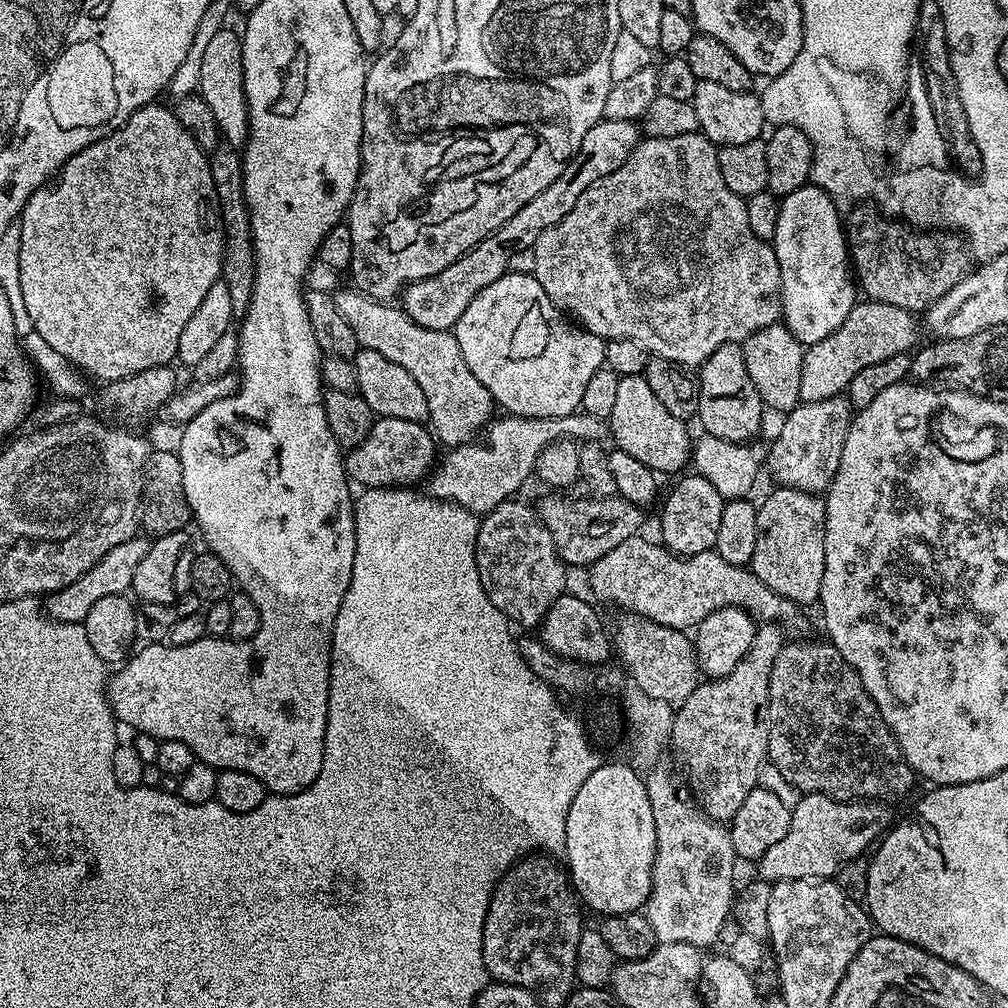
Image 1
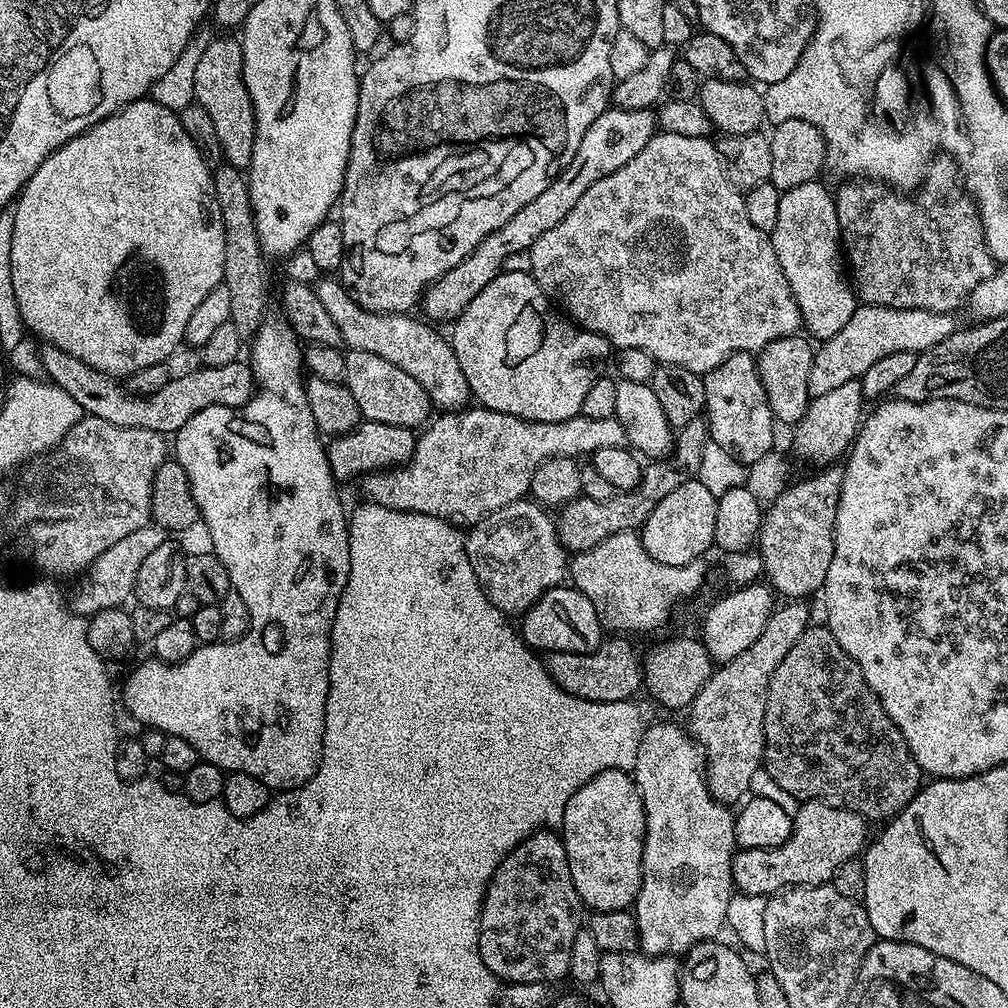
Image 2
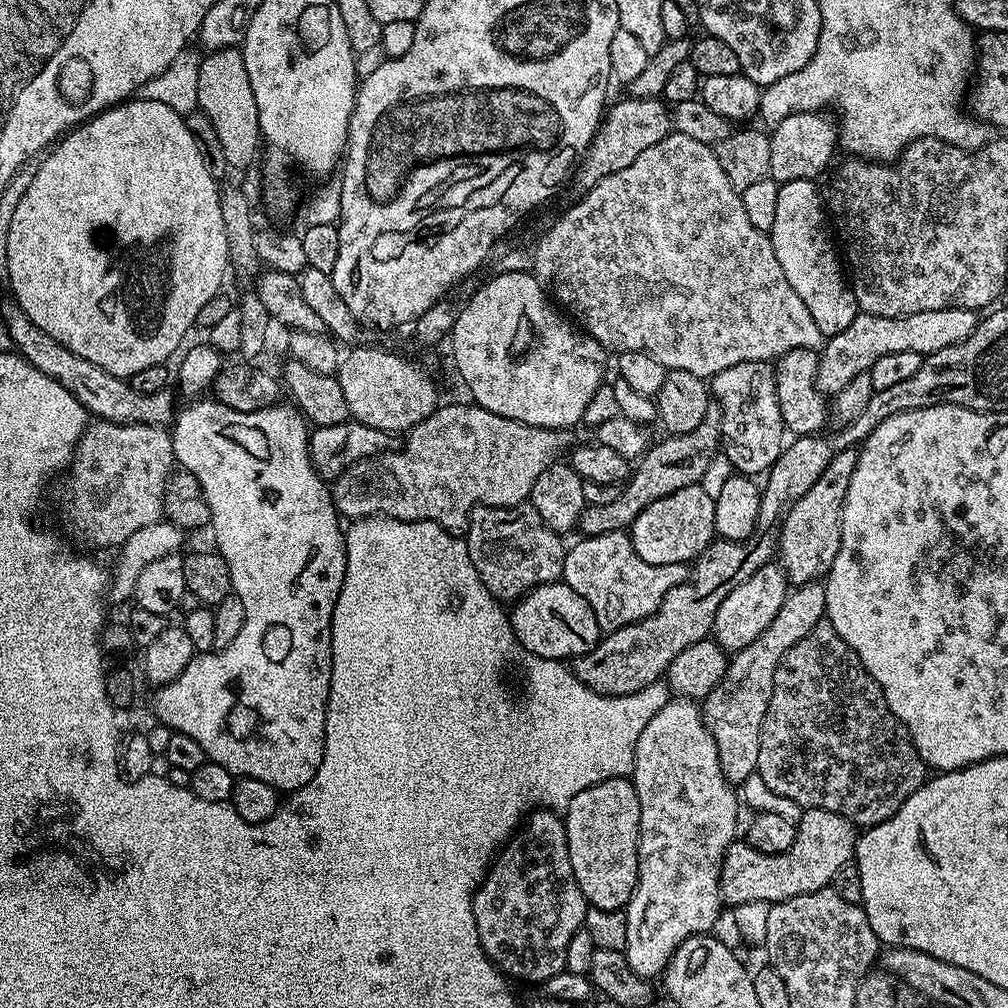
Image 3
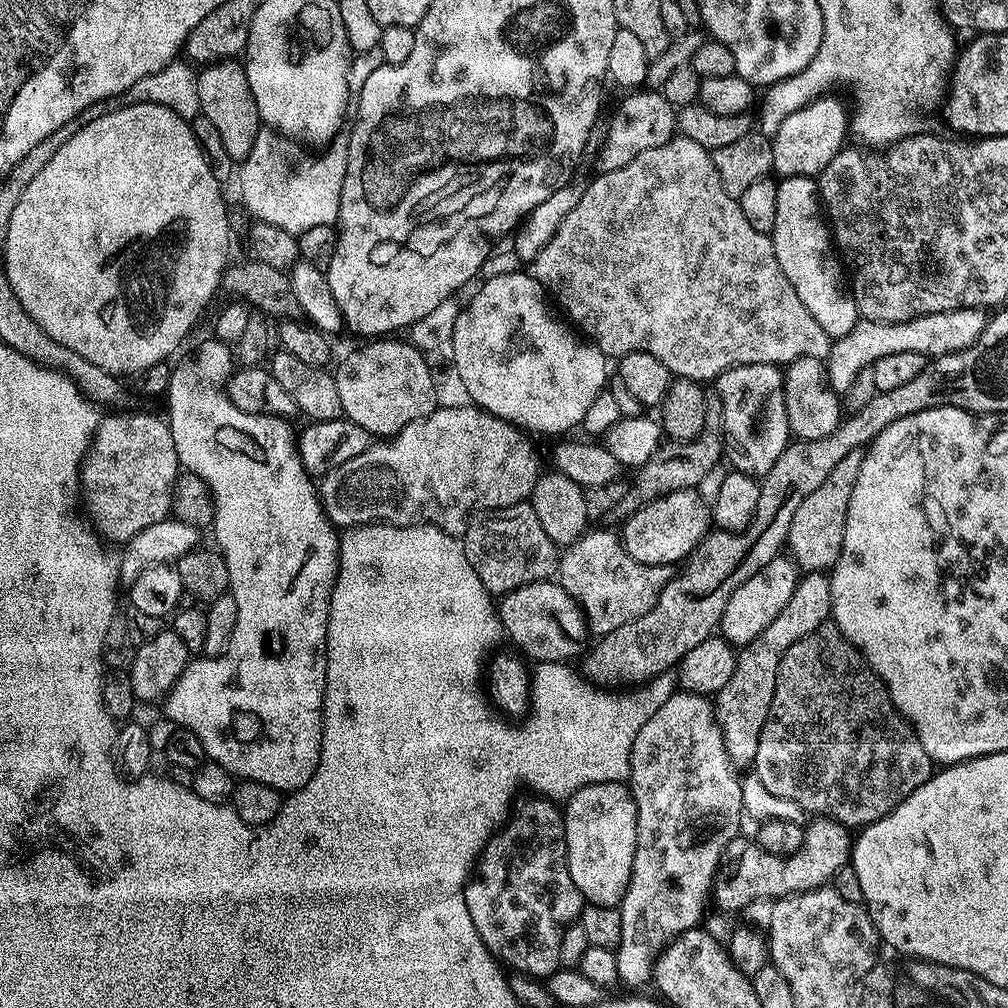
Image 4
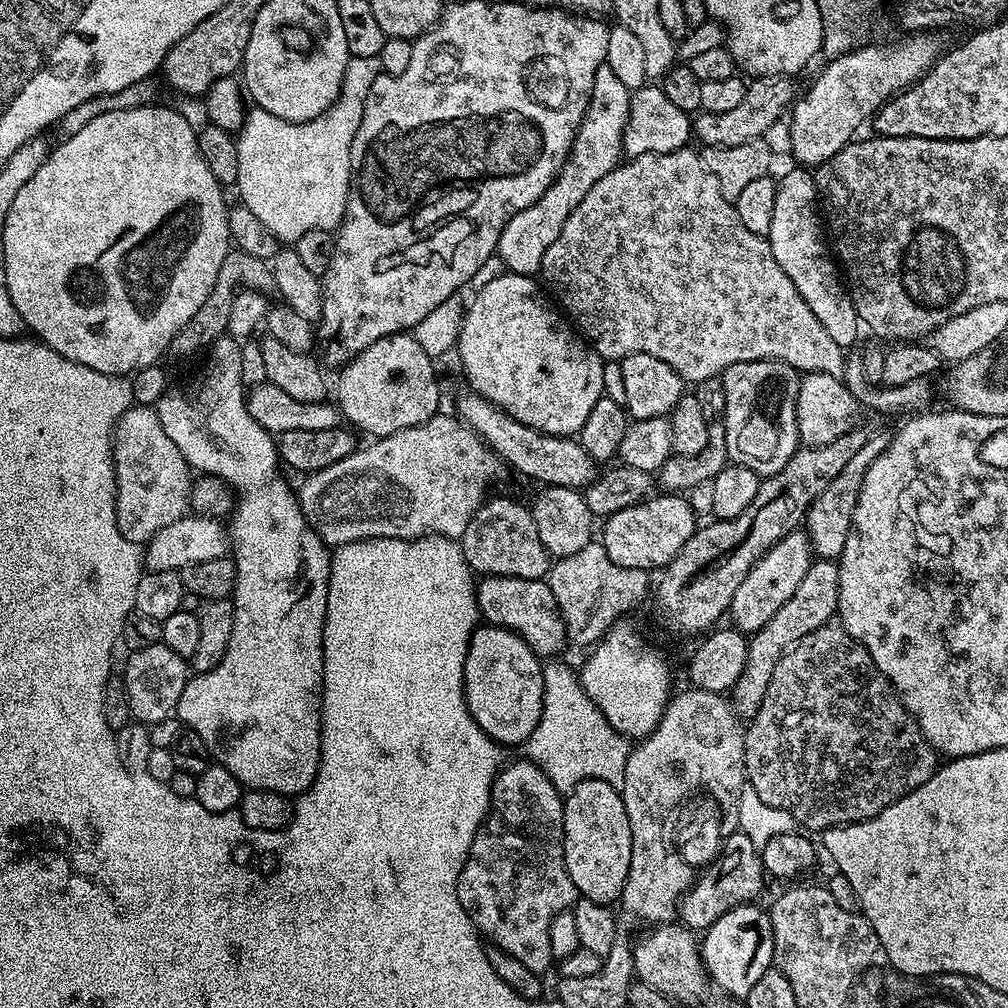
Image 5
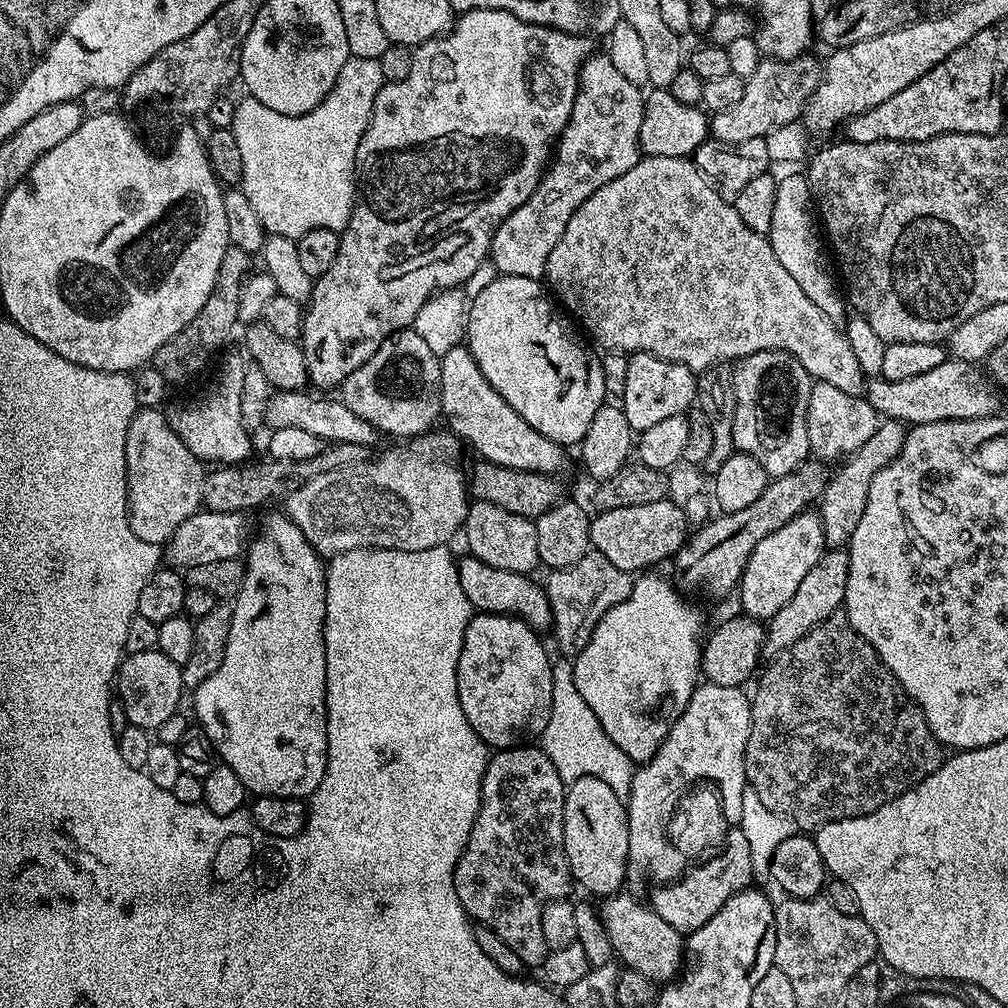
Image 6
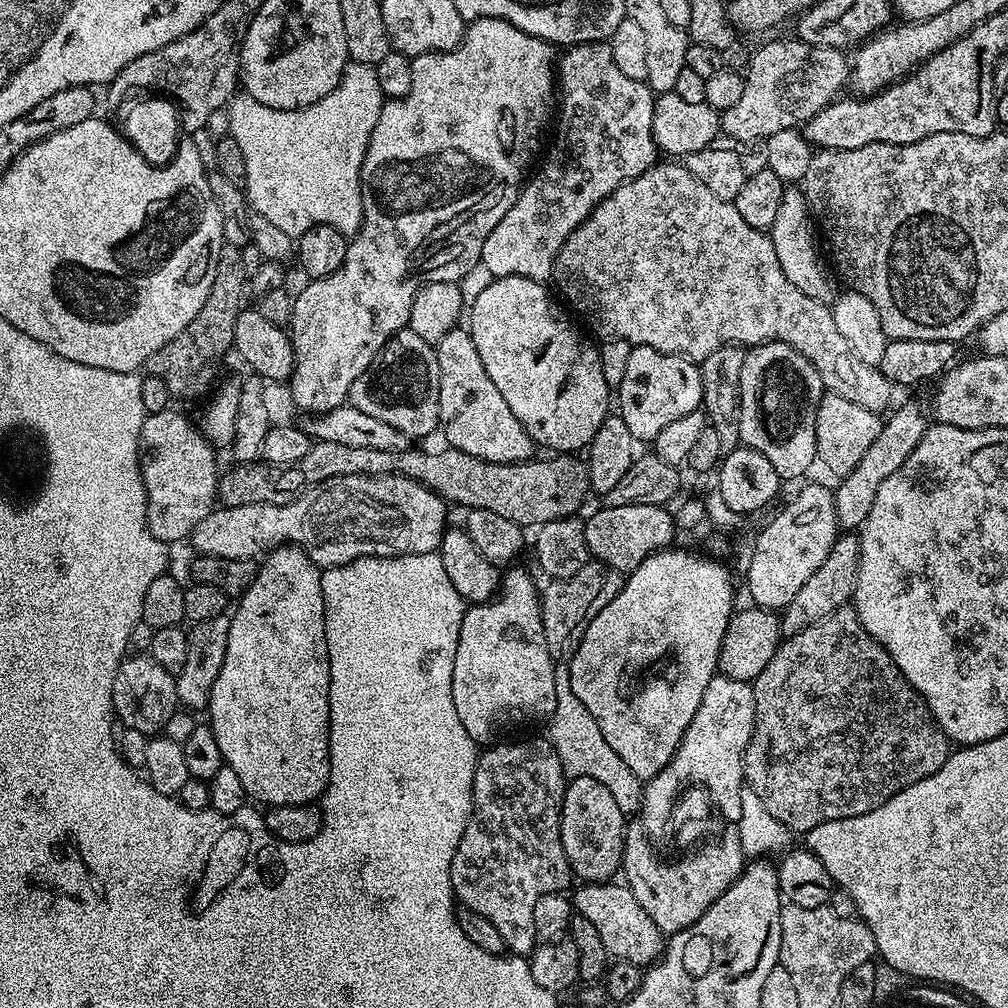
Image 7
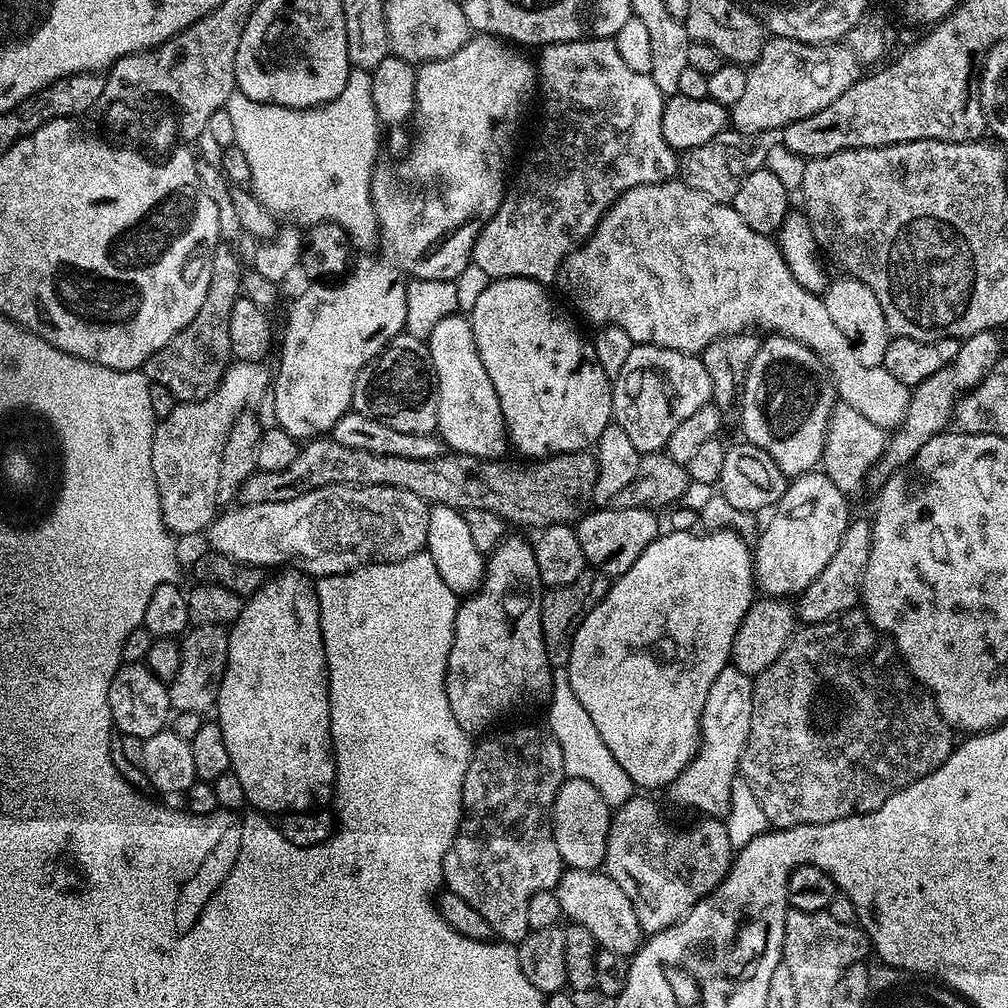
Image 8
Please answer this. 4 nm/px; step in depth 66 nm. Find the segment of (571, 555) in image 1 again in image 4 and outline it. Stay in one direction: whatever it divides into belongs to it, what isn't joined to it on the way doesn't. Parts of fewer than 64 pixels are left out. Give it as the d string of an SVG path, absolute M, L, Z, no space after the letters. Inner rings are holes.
M715 390L705 391L704 397L706 398L706 426L700 437L683 445L679 449L680 456L664 456L665 454L651 456L635 473L636 481L631 481L622 502L618 502L615 510L617 517L632 516L642 505L657 500L659 496L674 494L678 490L686 490L687 488L699 489L702 478L706 478L706 474L710 474L710 470L714 470L721 463L720 460L726 452L722 431L724 427L722 398L720 393Z

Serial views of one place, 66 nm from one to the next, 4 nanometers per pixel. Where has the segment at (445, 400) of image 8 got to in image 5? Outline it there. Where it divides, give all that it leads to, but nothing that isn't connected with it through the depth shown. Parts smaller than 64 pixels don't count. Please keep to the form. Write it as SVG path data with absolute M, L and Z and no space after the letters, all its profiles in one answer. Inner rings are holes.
M466 390L457 398L454 412L500 455L501 460L511 467L513 464L522 475L537 480L537 485L566 486L583 490L596 480L598 462L590 458L586 450L582 450L579 439L570 436L547 436L544 432L534 430L473 390Z

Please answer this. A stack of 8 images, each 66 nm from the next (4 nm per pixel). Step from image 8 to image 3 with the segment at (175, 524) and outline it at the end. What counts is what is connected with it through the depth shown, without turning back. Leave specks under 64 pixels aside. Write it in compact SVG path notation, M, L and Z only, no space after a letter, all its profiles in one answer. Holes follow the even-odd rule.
M96 420L85 428L76 453L67 469L68 520L72 528L88 544L96 548L122 546L138 530L157 524L164 516L164 491L174 471L172 437L167 427L159 424L115 424Z

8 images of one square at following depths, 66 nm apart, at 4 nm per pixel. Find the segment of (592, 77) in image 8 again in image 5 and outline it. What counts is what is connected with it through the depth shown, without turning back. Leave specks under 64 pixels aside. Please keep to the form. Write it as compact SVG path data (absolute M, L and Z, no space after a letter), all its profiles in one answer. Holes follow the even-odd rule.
M605 66L598 70L598 74L594 74L594 88L590 94L590 102L586 106L586 114L578 126L576 137L572 139L572 148L568 152L562 170L554 178L554 182L546 190L546 194L542 194L542 198L538 198L538 202L526 206L518 214L514 214L514 218L510 218L502 230L498 254L509 273L517 276L532 276L539 273L542 266L542 254L546 254L546 250L550 250L554 238L558 238L558 234L562 234L562 226L566 226L566 218L570 218L570 214L574 214L574 206L578 206L578 202L582 202L582 198L586 198L590 186L594 186L594 182L598 182L598 178L606 178L606 174L610 174L610 170L614 170L622 163L624 131L631 101L632 92L626 86L622 86L622 82L615 76L614 70Z

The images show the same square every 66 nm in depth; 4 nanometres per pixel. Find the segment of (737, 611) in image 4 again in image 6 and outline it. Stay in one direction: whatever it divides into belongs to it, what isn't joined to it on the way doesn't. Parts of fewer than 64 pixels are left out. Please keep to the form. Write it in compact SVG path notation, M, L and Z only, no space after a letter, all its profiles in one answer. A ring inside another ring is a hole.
M815 511L799 512L786 526L774 530L774 534L766 534L758 546L750 554L746 562L746 570L742 574L738 585L740 596L739 611L753 620L767 622L798 590L802 578L814 567L814 562L826 551L824 531L819 515Z

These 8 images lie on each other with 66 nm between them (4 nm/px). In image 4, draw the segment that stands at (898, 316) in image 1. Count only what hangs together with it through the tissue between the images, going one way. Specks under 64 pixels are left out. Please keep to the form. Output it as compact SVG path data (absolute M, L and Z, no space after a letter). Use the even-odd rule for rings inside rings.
M959 308L953 312L926 314L897 324L883 324L862 318L854 326L854 330L850 330L850 334L832 340L832 349L826 357L828 385L838 394L846 394L850 386L854 386L858 374L872 367L874 362L878 362L878 358L886 358L886 354L913 353L935 358L969 348L982 334L988 322L989 317L983 308Z

